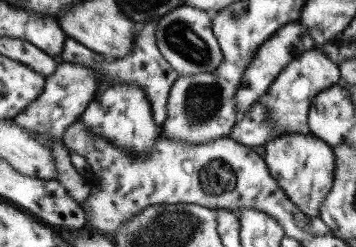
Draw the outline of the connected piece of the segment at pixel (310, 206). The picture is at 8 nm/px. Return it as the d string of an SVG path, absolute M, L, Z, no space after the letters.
M309 131L278 135L264 146L267 169L288 200L310 218L318 217L320 206L333 187L335 169L333 147Z

